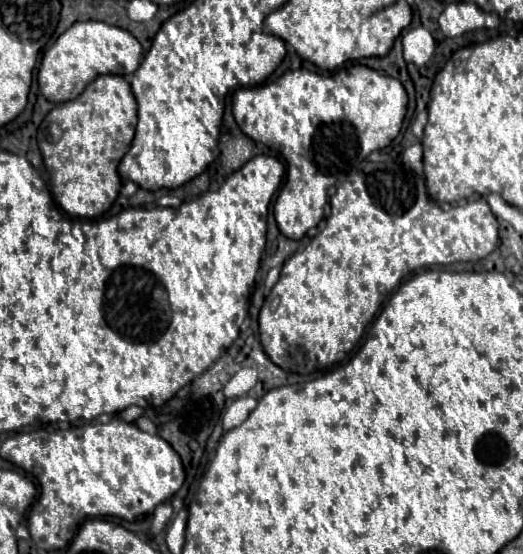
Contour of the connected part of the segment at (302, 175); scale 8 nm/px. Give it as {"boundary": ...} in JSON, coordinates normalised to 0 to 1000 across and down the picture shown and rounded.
{"boundary":[[[669,117],[631,135],[597,132],[589,125],[547,128],[528,146],[459,157],[444,171],[444,204],[455,229],[478,251],[524,265],[547,291],[547,330],[524,363],[524,392],[537,421],[554,431],[577,431],[589,413],[604,410],[620,392],[631,341],[658,330],[673,301],[685,301],[711,273],[734,269],[769,233],[776,208],[776,164],[753,139],[727,135],[700,117]]]}

